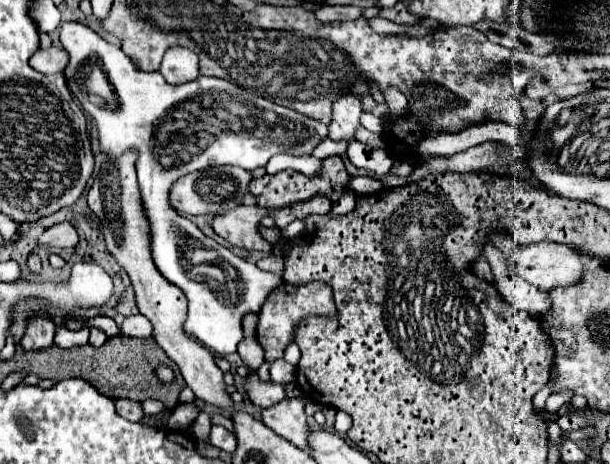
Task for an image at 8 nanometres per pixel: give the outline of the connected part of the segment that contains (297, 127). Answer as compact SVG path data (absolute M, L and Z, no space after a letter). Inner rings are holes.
M61 24L61 44L71 56L65 70L67 84L83 110L97 120L101 150L111 158L119 158L129 148L139 152L137 176L143 206L151 224L153 260L161 274L179 286L189 300L185 332L219 356L237 352L239 342L245 340L243 318L251 312L257 314L263 300L267 300L269 292L277 288L283 278L259 270L255 264L207 238L193 222L171 208L167 192L179 176L209 168L209 164L233 164L245 170L255 170L281 152L295 156L311 154L327 136L327 126L291 108L269 102L263 96L255 96L223 78L199 76L181 86L167 84L159 72L137 70L119 46L109 44L85 24ZM93 62L101 64L101 70L117 94L115 110L93 104L87 92L79 90L81 64Z

